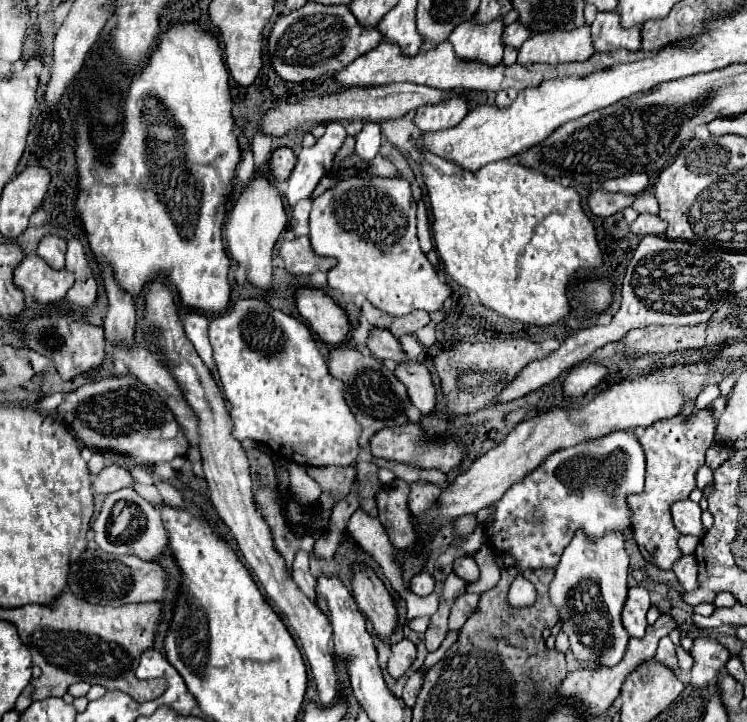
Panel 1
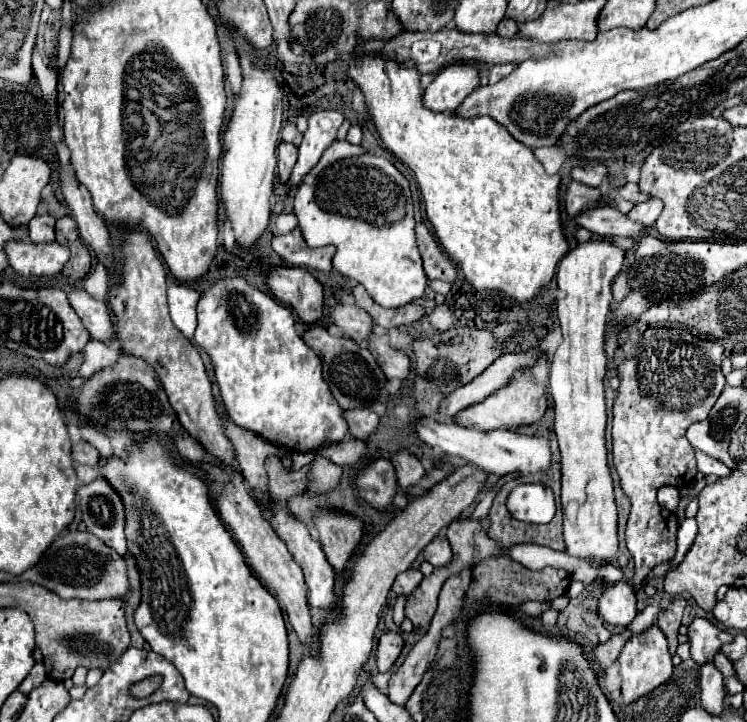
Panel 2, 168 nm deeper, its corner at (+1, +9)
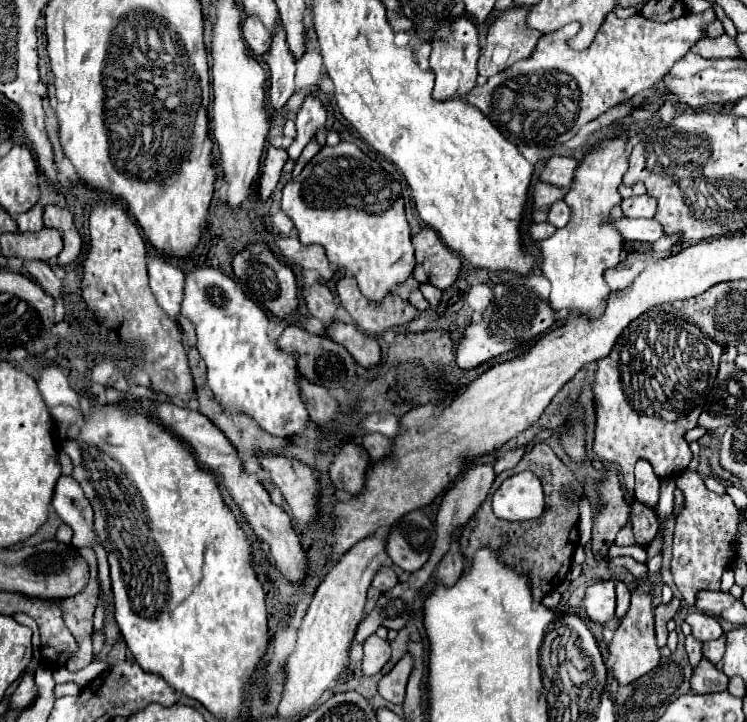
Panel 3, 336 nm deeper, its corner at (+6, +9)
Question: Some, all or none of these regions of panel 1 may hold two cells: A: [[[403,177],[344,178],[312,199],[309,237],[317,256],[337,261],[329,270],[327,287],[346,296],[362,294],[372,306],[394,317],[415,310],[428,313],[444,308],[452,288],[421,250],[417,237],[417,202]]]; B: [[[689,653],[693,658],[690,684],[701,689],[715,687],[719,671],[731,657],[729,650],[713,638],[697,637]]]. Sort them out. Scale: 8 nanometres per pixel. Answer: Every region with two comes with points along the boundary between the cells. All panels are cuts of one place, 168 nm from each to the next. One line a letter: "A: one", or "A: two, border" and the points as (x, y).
A: one
B: one

